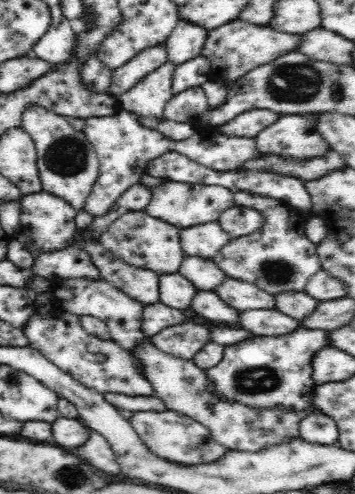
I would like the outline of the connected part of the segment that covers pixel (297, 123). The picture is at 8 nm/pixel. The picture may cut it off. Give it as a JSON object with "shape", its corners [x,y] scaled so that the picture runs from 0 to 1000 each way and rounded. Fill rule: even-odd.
{"shape":[[[893,231],[792,233],[769,253],[721,273],[718,294],[730,318],[769,312],[870,326],[921,310],[930,294],[893,263],[887,241]]]}

